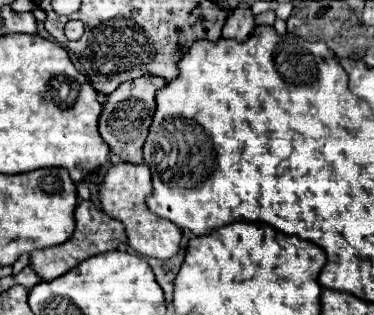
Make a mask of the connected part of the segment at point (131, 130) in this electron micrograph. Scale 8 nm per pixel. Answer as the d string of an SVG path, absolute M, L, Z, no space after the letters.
M144 76L132 82L120 84L116 92L112 92L104 104L104 112L100 116L100 134L110 146L110 150L122 160L130 164L142 164L142 146L146 142L148 128L152 124L156 112L156 92L166 86L166 80L160 76Z

